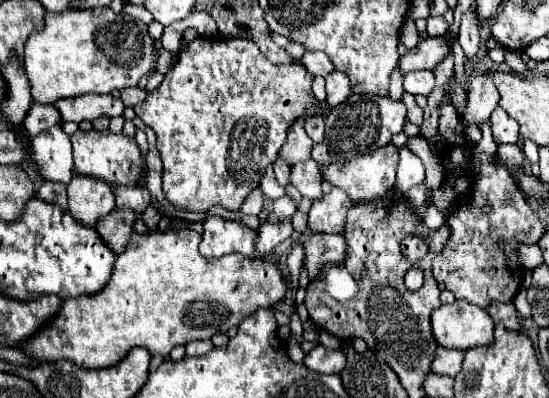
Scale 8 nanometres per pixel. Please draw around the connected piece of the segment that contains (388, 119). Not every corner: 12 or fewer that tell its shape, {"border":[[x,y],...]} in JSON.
{"border":[[351,94],[325,118],[317,164],[371,154],[403,130],[405,104]]}

